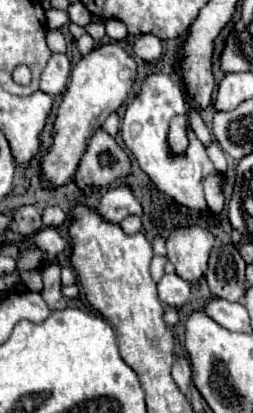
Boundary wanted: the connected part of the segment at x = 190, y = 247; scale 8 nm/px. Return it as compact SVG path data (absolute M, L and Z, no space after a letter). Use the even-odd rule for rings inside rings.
M202 225L174 229L166 239L166 247L168 259L176 267L176 275L180 275L188 283L198 283L208 269L212 245L214 237Z

